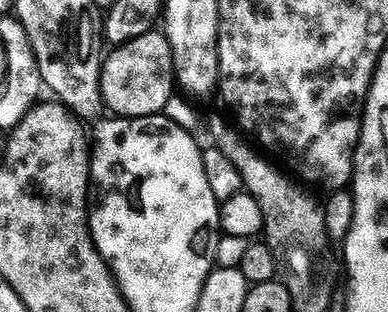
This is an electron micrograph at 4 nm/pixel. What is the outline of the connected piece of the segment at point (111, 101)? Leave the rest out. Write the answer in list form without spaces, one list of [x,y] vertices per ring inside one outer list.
[[[151,30],[105,53],[100,74],[102,103],[116,116],[157,116],[175,95],[172,47],[162,30]]]

